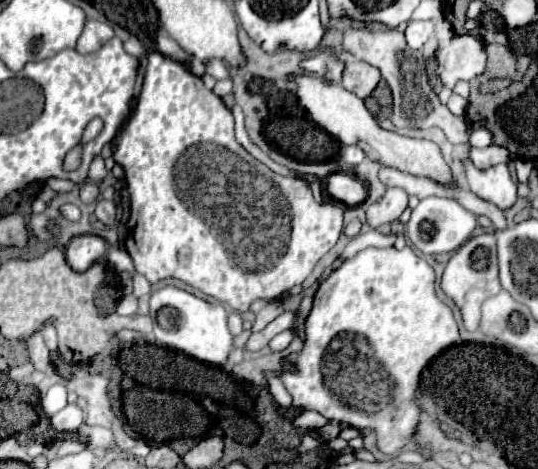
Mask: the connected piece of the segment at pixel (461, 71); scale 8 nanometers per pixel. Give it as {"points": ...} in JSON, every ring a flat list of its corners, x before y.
{"points":[[460,35,450,41,446,49,438,49,436,53,442,73,440,79,450,89,460,79,474,79,486,69,486,49,480,41,476,41,472,35]]}

